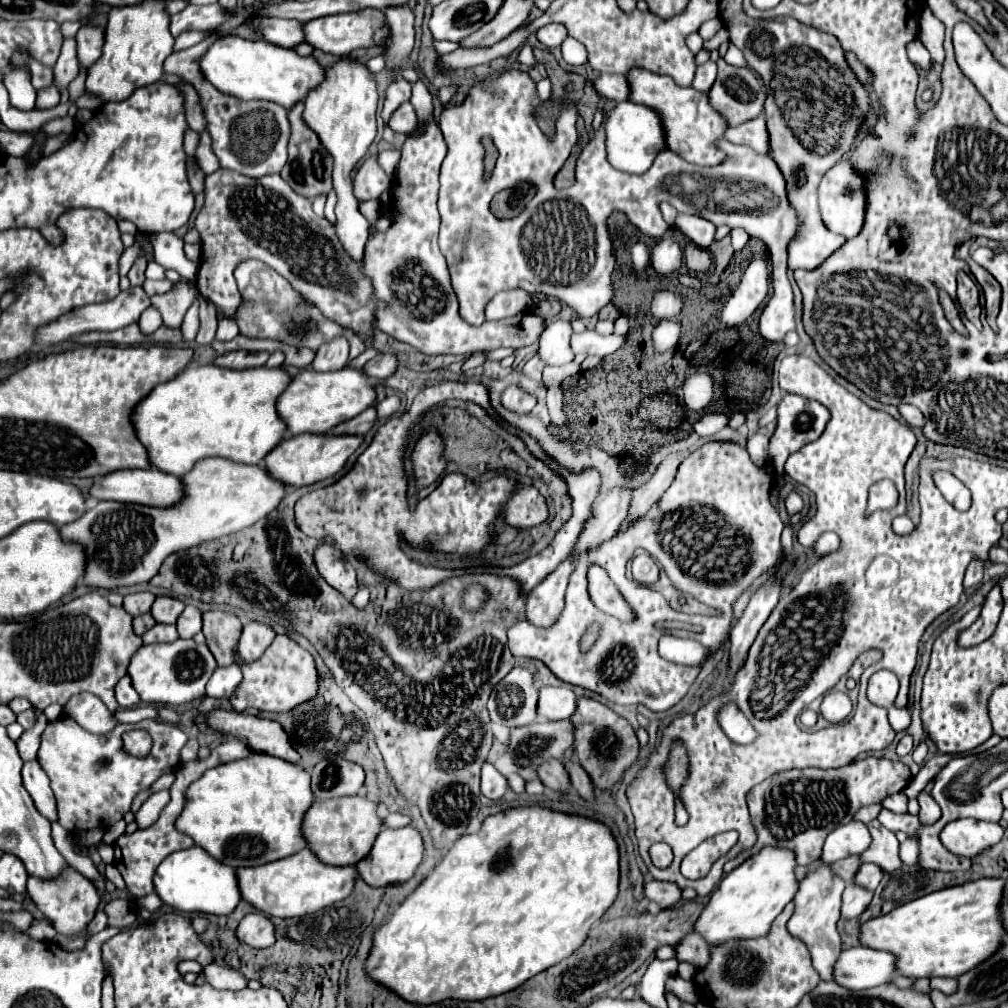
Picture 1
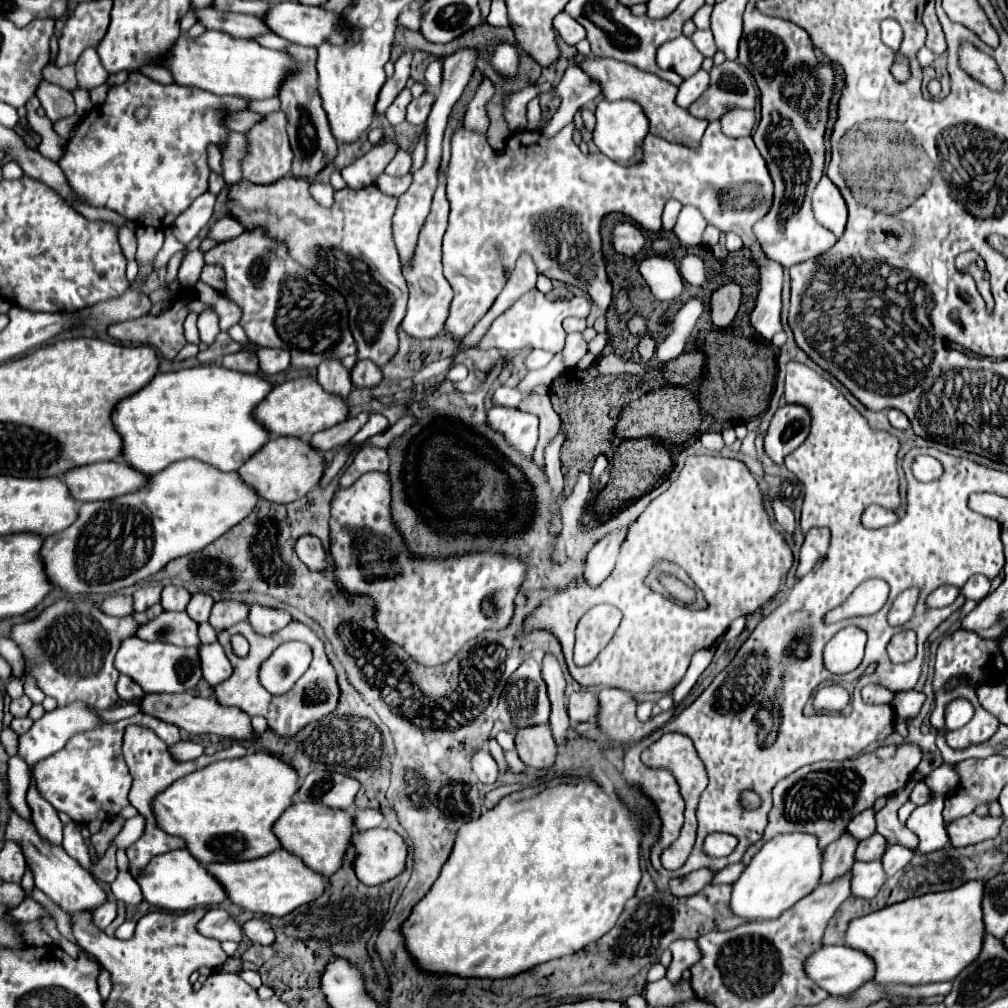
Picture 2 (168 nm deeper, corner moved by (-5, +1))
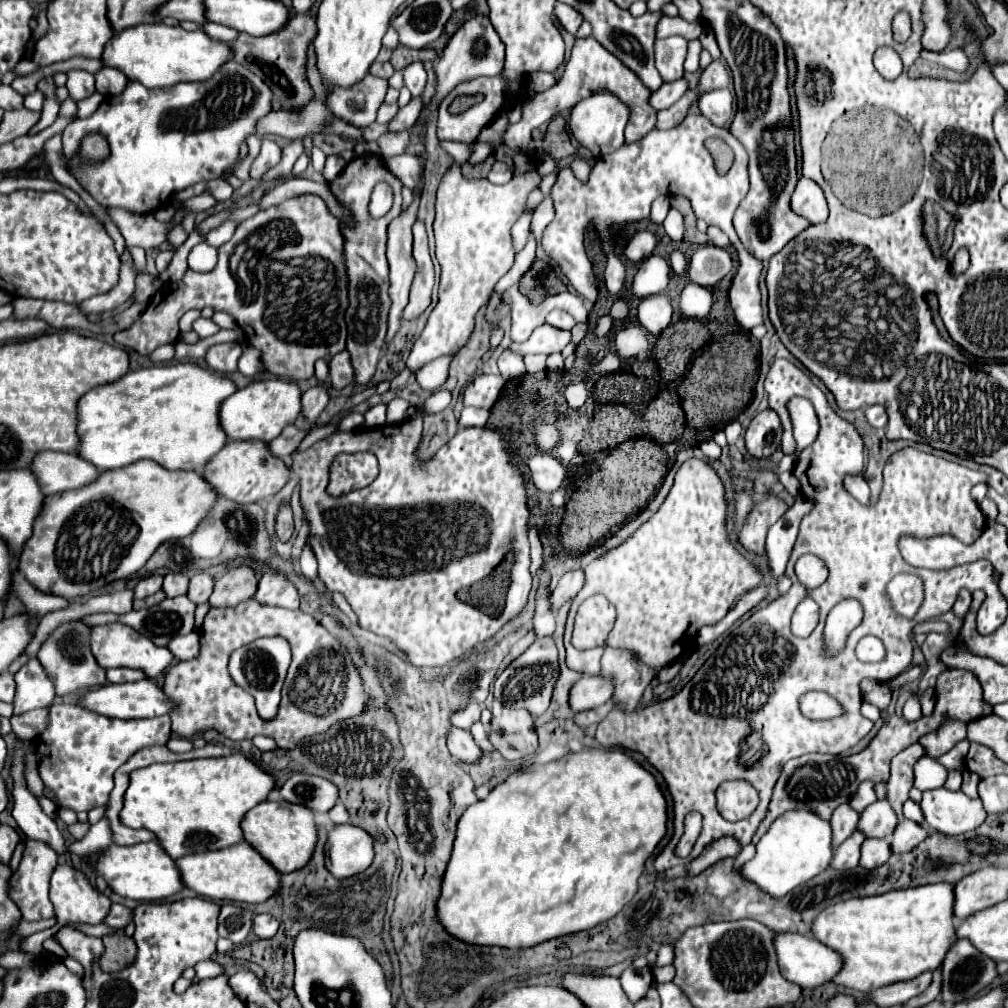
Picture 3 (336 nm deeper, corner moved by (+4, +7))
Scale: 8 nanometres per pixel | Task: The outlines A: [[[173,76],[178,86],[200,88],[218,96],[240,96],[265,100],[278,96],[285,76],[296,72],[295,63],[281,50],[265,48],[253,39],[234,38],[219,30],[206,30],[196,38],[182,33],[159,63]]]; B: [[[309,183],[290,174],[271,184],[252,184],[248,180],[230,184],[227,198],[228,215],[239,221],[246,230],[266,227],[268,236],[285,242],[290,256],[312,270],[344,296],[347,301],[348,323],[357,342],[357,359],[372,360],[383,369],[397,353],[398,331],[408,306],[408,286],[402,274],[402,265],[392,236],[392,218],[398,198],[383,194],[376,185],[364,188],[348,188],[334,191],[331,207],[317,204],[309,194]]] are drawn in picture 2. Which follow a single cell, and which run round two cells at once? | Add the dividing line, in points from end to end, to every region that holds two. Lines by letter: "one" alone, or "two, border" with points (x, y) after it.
A: one
B: one

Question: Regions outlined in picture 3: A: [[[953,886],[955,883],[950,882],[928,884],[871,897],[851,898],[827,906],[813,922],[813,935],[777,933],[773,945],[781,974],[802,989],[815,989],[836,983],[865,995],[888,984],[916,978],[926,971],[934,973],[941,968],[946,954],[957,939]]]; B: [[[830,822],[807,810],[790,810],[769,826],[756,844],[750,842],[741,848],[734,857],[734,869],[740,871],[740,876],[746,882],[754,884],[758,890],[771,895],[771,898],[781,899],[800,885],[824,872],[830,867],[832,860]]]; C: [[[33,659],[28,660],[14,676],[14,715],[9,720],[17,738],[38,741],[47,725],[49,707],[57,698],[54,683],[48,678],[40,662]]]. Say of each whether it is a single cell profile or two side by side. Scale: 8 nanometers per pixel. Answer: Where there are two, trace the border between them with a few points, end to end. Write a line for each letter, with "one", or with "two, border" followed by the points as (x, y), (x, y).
A: two, border (812, 936), (832, 947), (843, 960), (839, 972), (832, 979), (833, 982)
B: two, border (755, 844), (753, 856), (738, 869)
C: two, border (48, 707), (35, 708), (14, 714)

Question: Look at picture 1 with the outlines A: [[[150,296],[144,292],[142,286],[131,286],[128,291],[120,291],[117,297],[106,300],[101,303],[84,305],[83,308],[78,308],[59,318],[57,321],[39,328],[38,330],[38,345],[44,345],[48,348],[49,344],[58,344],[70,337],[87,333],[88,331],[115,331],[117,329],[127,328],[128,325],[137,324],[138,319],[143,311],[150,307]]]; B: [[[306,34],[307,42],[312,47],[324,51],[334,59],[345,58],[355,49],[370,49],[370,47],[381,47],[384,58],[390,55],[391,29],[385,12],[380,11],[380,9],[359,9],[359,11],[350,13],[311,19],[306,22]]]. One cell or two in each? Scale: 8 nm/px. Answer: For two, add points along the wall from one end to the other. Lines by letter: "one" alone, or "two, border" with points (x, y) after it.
A: one
B: one

